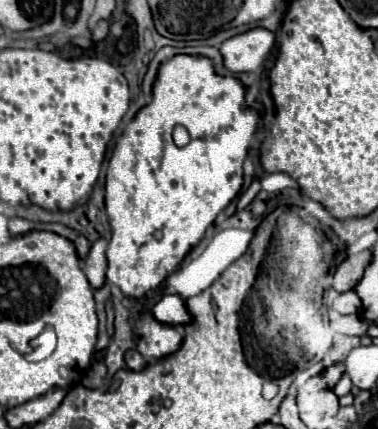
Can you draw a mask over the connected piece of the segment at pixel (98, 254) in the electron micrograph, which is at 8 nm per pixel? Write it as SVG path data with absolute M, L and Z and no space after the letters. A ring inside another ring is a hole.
M96 240L84 260L84 274L92 288L100 288L106 282L106 246L108 240Z

